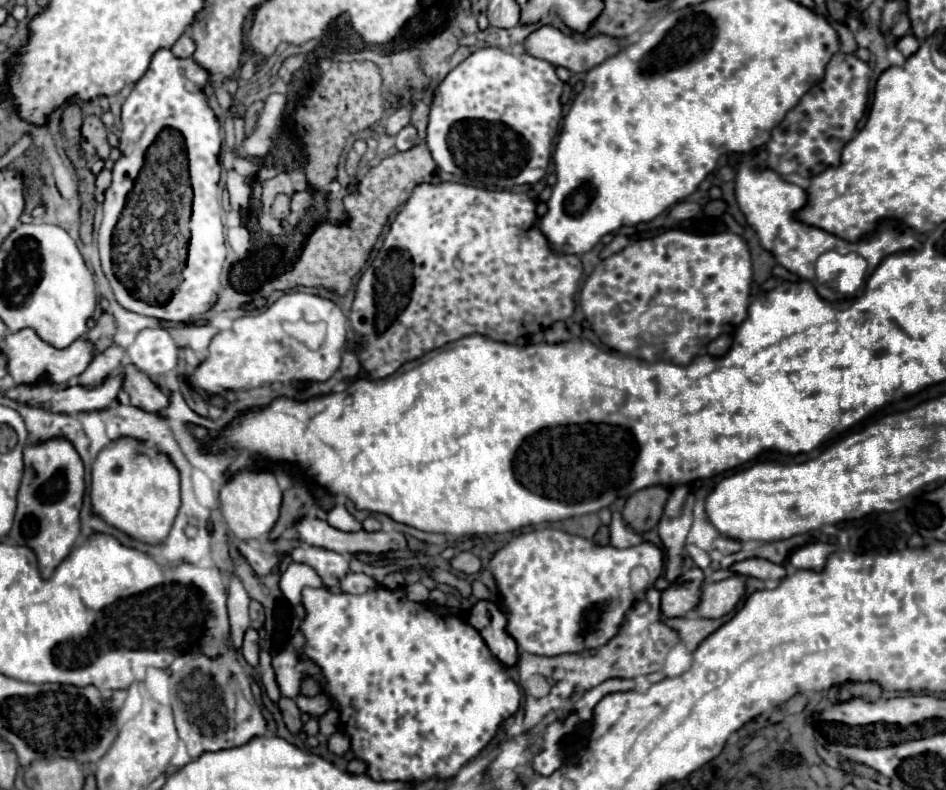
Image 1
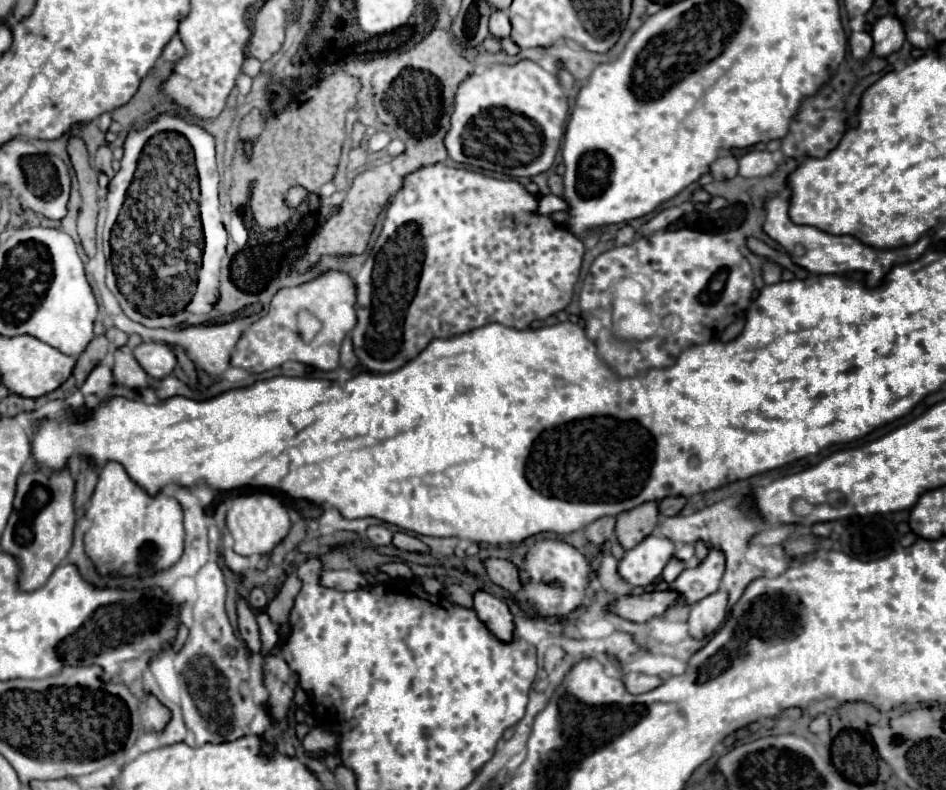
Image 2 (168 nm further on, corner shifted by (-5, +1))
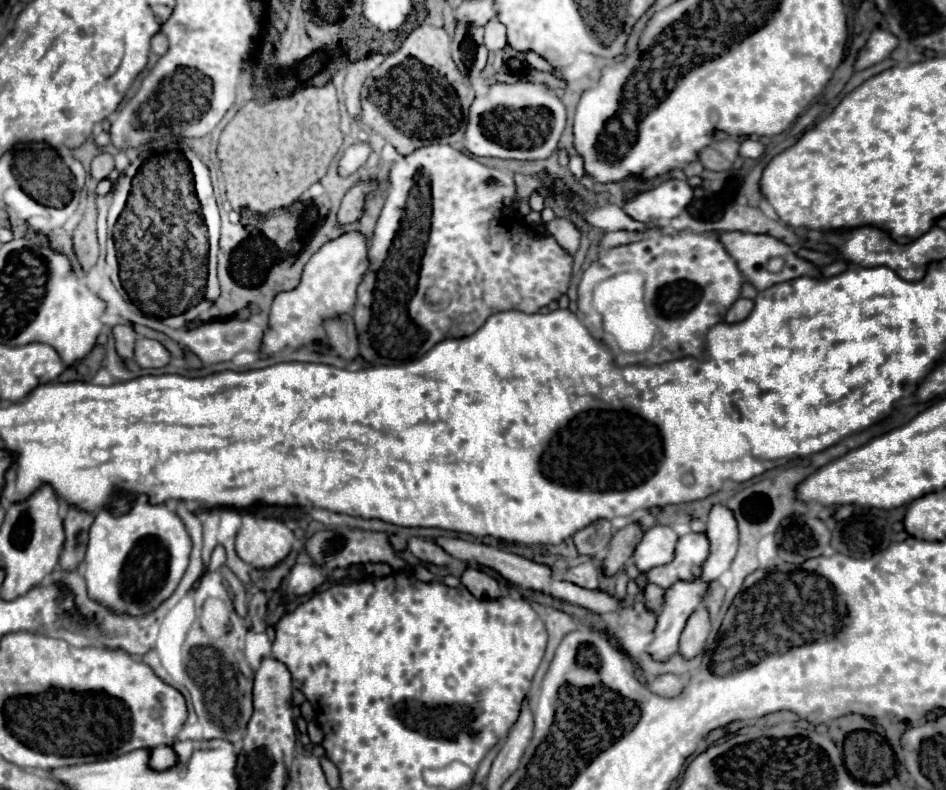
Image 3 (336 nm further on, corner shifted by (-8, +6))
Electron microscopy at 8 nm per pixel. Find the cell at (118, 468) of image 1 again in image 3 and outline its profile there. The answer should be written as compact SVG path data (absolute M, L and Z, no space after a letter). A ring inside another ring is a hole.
M136 494L130 510L124 514L112 514L110 508L104 508L96 514L90 526L90 540L88 540L88 550L86 550L86 570L84 570L88 594L100 604L110 606L114 612L128 612L134 616L150 612L160 602L164 602L178 586L188 566L190 546L192 544L188 540L188 530L184 528L184 524L180 524L180 516L168 510L166 504L150 504L144 494Z

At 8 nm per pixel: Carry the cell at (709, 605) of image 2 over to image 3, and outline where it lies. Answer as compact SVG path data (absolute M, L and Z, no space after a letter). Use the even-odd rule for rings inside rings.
M700 604L692 612L692 616L688 618L686 628L684 628L682 636L680 636L680 654L684 658L694 658L696 654L700 654L706 640L708 640L710 628L712 628L710 612L708 612L708 608L704 604Z

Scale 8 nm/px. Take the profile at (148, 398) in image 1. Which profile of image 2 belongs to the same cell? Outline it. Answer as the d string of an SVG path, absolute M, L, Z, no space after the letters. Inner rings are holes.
M127 345L119 347L115 351L115 367L113 367L113 377L117 383L129 387L129 389L141 389L147 387L147 373L141 369L137 359L133 357L131 349Z

